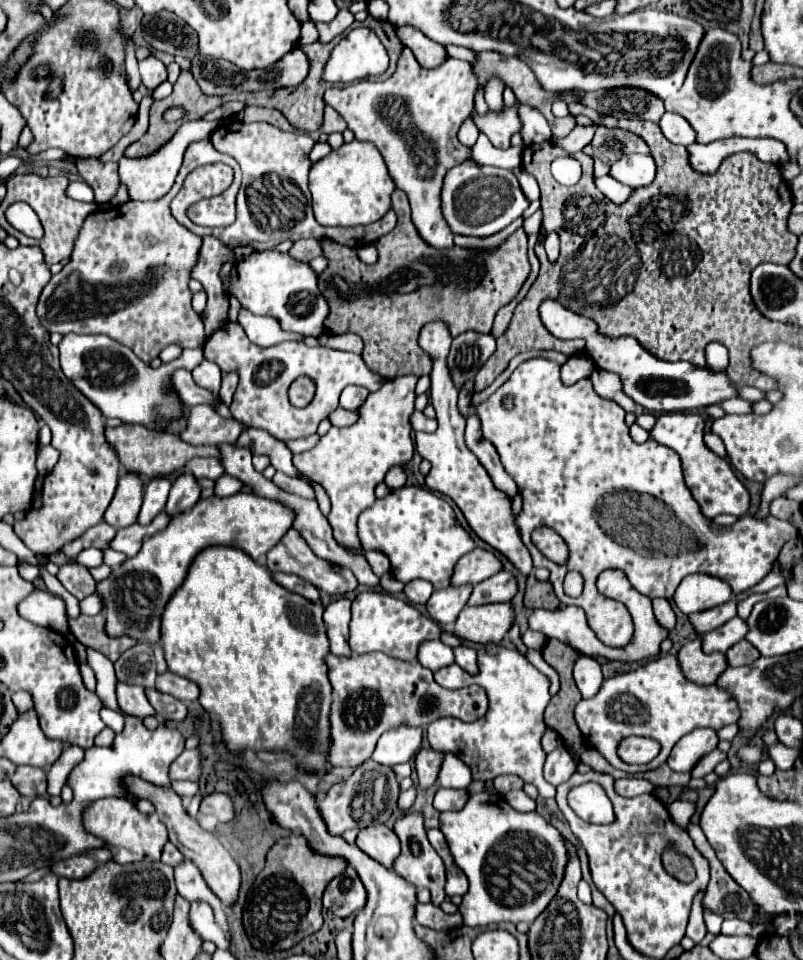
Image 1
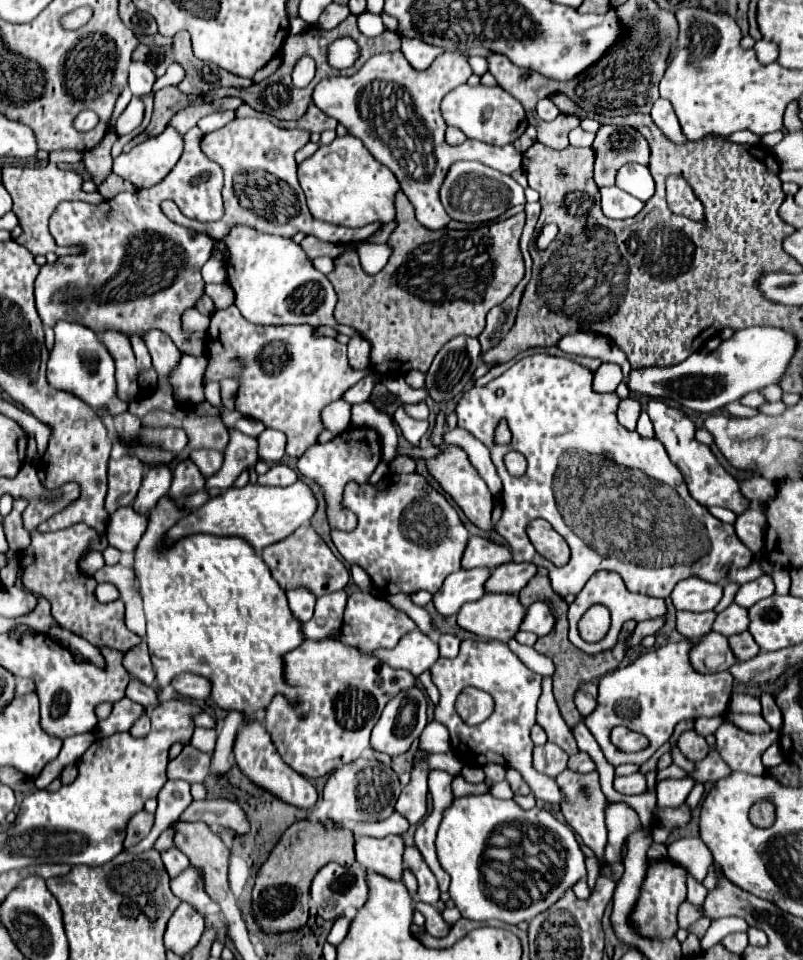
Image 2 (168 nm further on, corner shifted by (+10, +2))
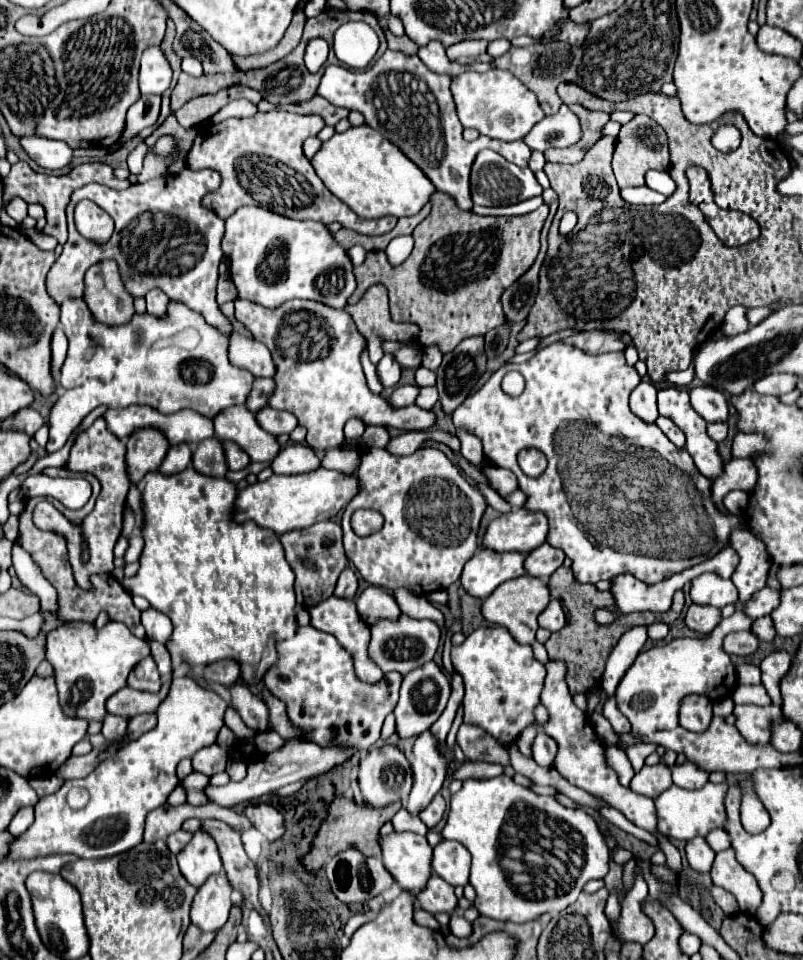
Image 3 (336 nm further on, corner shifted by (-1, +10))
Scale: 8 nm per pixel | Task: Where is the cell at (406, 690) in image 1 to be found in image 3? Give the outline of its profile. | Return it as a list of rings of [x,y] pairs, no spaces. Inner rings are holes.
[[[312,625],[298,627],[292,639],[276,641],[276,659],[264,675],[264,685],[286,703],[288,717],[294,725],[304,729],[304,737],[318,745],[352,745],[358,753],[366,753],[368,747],[378,741],[384,717],[396,707],[400,681],[400,673],[386,673],[376,685],[364,685],[362,681],[356,681],[350,653],[330,633],[318,631]]]

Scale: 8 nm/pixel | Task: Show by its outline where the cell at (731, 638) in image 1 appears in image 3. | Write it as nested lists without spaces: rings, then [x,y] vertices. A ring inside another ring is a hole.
[[[764,587],[760,593],[752,595],[752,601],[748,601],[746,605],[746,613],[752,619],[758,619],[758,617],[770,615],[778,605],[780,605],[780,589]]]

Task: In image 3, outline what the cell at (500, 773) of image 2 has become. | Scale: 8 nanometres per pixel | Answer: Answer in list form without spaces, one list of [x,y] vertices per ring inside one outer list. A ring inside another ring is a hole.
[[[462,723],[458,731],[458,745],[470,761],[500,763],[504,767],[510,765],[508,751],[494,737],[490,737],[490,733],[484,733],[484,729],[480,729],[478,725]]]

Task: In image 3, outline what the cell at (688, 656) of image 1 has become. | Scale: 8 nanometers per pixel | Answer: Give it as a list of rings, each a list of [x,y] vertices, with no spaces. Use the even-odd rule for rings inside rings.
[[[736,631],[724,637],[724,651],[730,655],[752,655],[758,649],[760,641],[752,631]]]

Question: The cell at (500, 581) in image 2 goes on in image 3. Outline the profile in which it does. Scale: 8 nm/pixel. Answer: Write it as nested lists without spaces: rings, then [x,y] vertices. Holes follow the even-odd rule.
[[[548,543],[540,545],[538,549],[534,549],[532,553],[528,553],[526,557],[526,571],[532,577],[540,577],[540,579],[550,579],[550,575],[564,563],[564,553],[562,549],[556,549]]]

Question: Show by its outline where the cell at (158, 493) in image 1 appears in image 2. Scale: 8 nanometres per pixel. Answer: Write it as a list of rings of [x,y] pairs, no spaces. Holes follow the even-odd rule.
[[[153,465],[147,469],[141,489],[135,497],[133,509],[137,513],[149,513],[157,507],[159,499],[167,495],[171,485],[171,469],[167,465]]]

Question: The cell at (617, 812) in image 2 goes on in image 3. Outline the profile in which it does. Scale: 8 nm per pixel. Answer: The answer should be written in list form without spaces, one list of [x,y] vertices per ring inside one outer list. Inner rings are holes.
[[[550,661],[546,665],[546,681],[544,681],[544,689],[542,689],[542,695],[540,695],[540,701],[542,705],[548,709],[548,721],[544,723],[544,733],[550,735],[556,745],[558,745],[558,755],[554,759],[554,769],[564,777],[568,779],[572,785],[596,795],[596,797],[602,797],[608,805],[616,807],[618,811],[622,811],[626,815],[626,819],[630,819],[634,825],[650,831],[658,841],[660,841],[660,849],[664,851],[664,855],[668,857],[668,867],[674,871],[674,873],[682,873],[682,863],[680,863],[680,853],[678,849],[668,841],[666,835],[658,833],[658,817],[656,817],[656,807],[654,807],[654,801],[644,797],[644,795],[638,795],[638,793],[632,793],[630,789],[624,789],[620,783],[618,783],[618,773],[606,763],[606,747],[602,745],[600,737],[596,735],[592,723],[588,721],[586,713],[582,709],[578,709],[572,701],[572,695],[568,691],[568,685],[564,681],[564,675],[566,675],[566,665],[562,661]]]

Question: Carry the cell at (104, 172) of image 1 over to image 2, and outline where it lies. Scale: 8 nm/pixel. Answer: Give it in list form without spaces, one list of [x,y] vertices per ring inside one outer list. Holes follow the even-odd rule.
[[[107,133],[105,141],[101,141],[101,145],[83,153],[83,165],[95,185],[101,185],[101,181],[111,173],[113,159],[111,159],[109,151],[111,151],[111,145],[115,143],[115,139],[117,139],[115,133]]]

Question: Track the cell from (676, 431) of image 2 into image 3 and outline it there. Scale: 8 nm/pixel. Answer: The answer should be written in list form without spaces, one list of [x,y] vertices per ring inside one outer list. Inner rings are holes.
[[[666,387],[658,391],[660,415],[672,419],[686,435],[686,451],[692,455],[698,471],[704,477],[716,477],[722,469],[722,459],[716,451],[716,443],[706,433],[706,421],[696,415],[690,405],[688,391],[678,387]]]

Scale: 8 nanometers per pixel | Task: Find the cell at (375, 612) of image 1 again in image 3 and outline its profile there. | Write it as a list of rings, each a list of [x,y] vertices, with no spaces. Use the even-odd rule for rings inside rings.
[[[366,587],[358,597],[356,597],[358,613],[366,625],[374,625],[380,617],[396,619],[400,615],[400,607],[394,601],[394,597],[382,589],[382,587]]]

